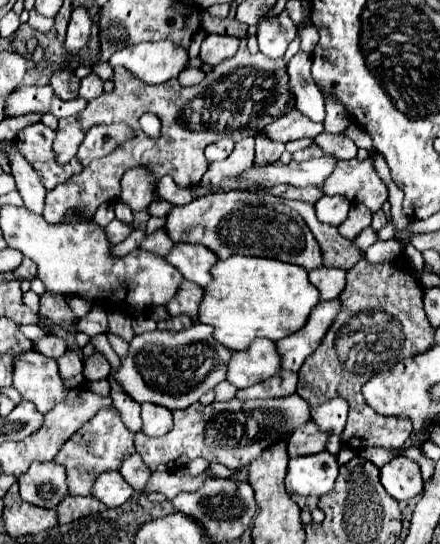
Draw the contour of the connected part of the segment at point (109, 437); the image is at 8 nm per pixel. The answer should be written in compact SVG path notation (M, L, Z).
M115 406L99 410L95 418L91 418L69 442L63 444L59 454L55 456L57 464L63 464L69 474L69 494L71 496L89 496L97 474L107 470L119 470L125 456L135 454L133 446L133 432L123 424L121 414Z

